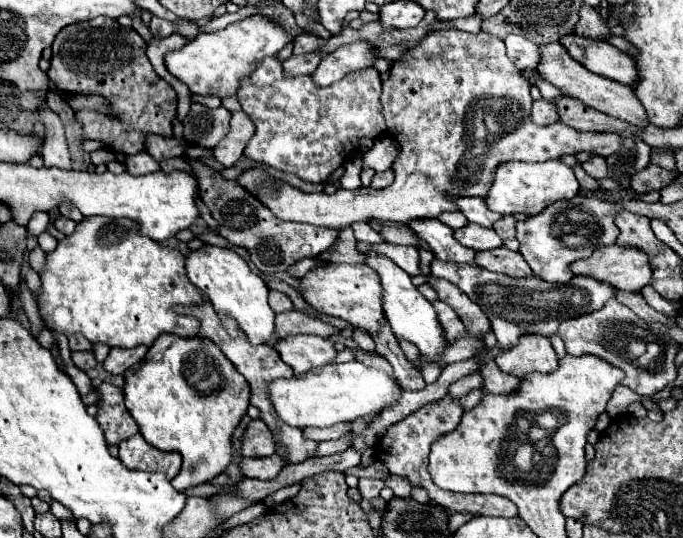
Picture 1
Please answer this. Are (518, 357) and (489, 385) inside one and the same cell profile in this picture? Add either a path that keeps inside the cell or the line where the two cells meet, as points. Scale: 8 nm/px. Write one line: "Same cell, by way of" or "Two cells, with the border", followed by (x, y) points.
Two cells, with the border (495, 361), (496, 365), (498, 365), (498, 367), (504, 373), (514, 375), (514, 377), (519, 377), (521, 380)

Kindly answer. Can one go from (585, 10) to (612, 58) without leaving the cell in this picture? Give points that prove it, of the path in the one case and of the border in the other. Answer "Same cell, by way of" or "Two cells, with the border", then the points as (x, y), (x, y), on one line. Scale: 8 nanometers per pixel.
Two cells, with the border (573, 32), (576, 35), (582, 37), (608, 40)

